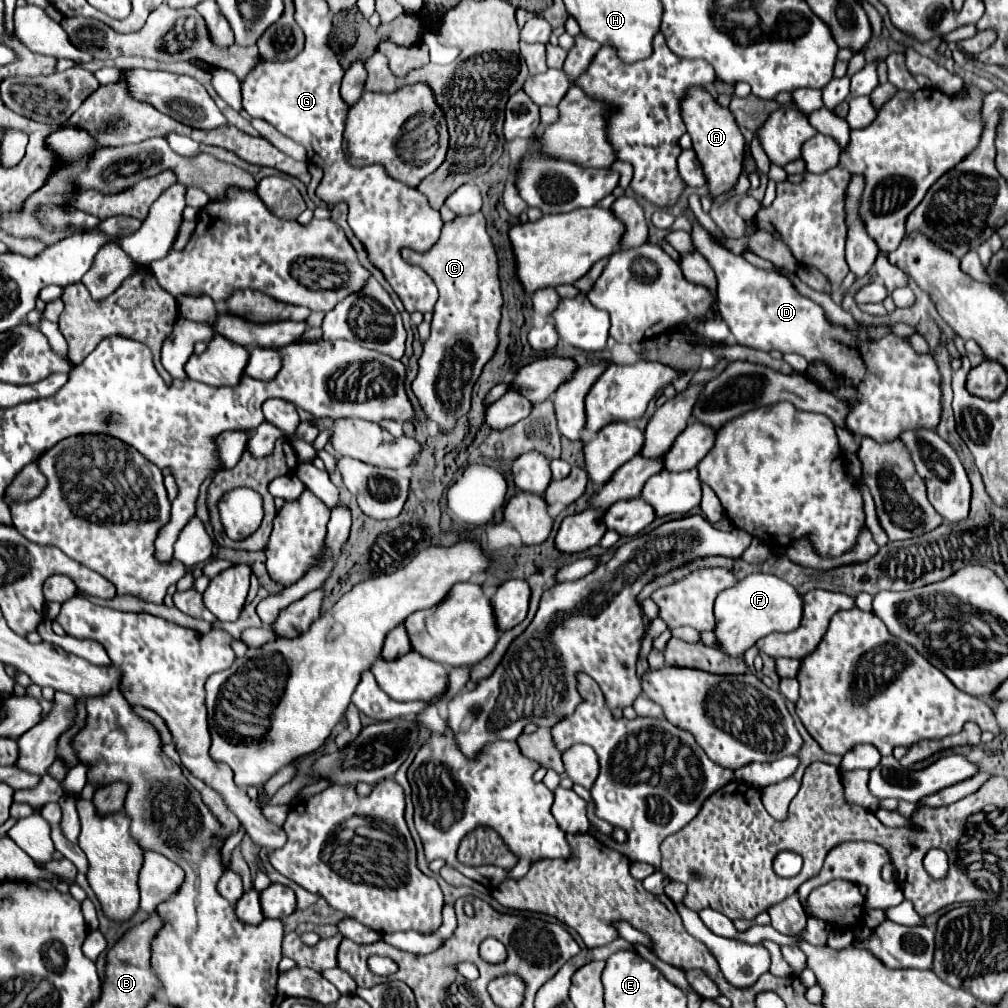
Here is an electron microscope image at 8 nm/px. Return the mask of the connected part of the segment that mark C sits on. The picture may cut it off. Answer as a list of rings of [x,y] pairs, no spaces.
[[[472,213],[454,217],[444,223],[440,239],[430,251],[412,253],[412,249],[402,249],[402,259],[410,265],[422,267],[440,291],[434,307],[430,339],[424,343],[412,391],[416,393],[426,417],[436,421],[442,429],[450,429],[468,413],[472,387],[498,347],[502,293],[496,251],[486,233],[484,215]]]

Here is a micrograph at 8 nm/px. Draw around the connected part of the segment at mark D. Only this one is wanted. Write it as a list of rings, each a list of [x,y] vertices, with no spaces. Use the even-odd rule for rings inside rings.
[[[692,213],[688,217],[692,221],[694,247],[716,273],[718,311],[736,343],[760,351],[800,353],[808,363],[824,361],[836,375],[844,375],[844,387],[834,391],[834,395],[852,401],[846,425],[858,437],[868,435],[874,441],[892,441],[904,429],[936,427],[940,419],[940,373],[930,355],[914,353],[908,343],[894,335],[880,341],[858,341],[846,329],[828,323],[822,307],[800,295],[788,279],[752,267],[744,257],[712,241]]]

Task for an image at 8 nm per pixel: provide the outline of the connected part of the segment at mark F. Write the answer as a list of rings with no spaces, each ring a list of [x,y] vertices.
[[[748,575],[740,579],[734,587],[722,591],[714,603],[716,617],[716,647],[728,657],[742,657],[760,637],[780,631],[788,633],[798,629],[802,617],[802,597],[798,591],[776,575]]]

